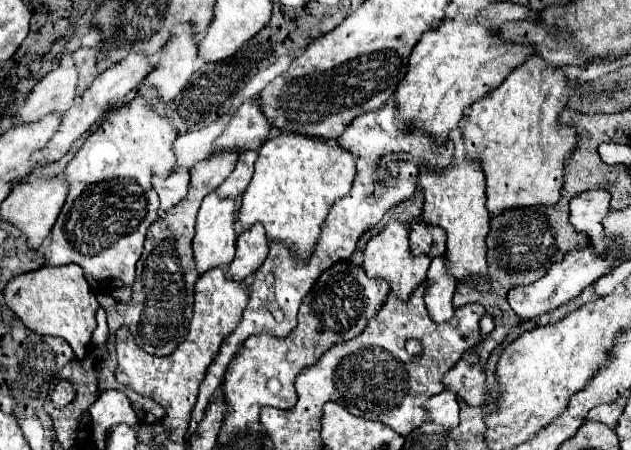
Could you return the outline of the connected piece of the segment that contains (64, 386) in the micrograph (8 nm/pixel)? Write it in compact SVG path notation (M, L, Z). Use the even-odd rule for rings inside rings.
M62 379L52 391L52 403L56 409L64 409L68 403L74 401L74 397L76 397L76 389L68 379Z

